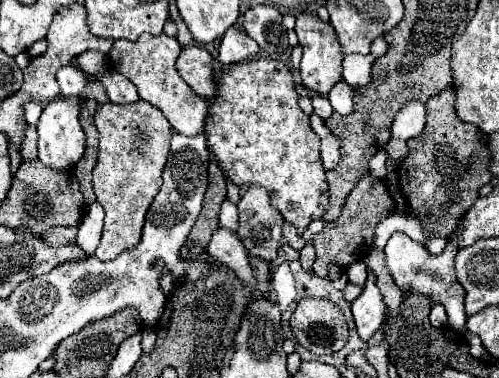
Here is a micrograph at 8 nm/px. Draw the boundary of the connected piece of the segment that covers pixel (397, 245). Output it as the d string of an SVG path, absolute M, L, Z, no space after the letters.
M393 233L391 239L385 245L385 257L387 257L387 267L397 283L397 287L405 293L419 293L419 295L427 295L431 301L439 303L445 307L447 317L449 317L449 325L451 329L463 333L465 329L465 307L463 307L463 299L465 299L465 291L461 287L461 283L455 277L455 267L453 267L453 259L457 253L457 243L453 243L453 239L448 239L445 251L435 257L431 255L421 243L411 241L407 235L401 233Z

